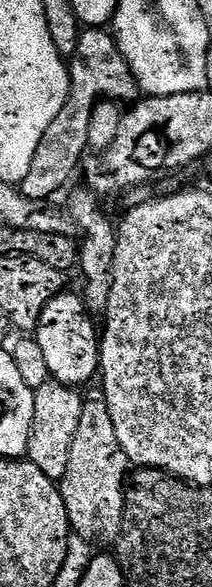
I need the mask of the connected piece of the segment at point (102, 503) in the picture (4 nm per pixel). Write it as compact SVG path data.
M97 386L90 387L89 390L89 393L84 393L81 402L83 414L79 414L79 430L75 430L75 438L71 442L71 458L67 462L67 474L59 481L59 487L63 502L67 506L72 535L83 538L90 546L99 546L102 540L107 540L112 545L121 534L127 473L131 465L123 446L119 446L119 438L115 438L115 422L111 422L111 410L107 406L104 392Z

